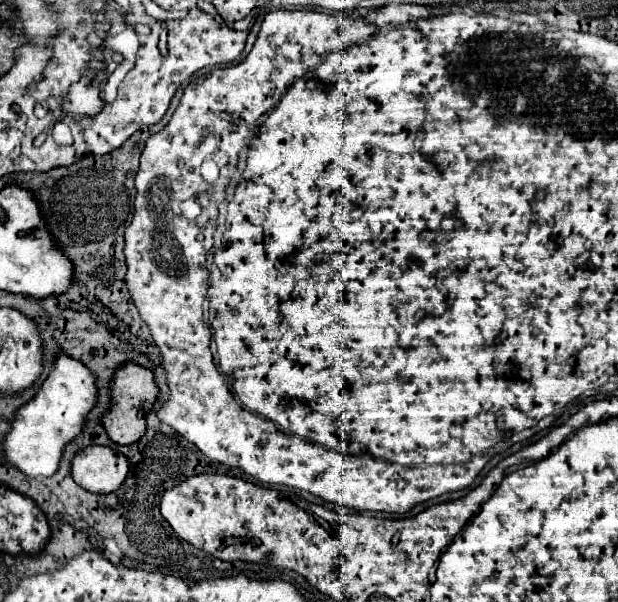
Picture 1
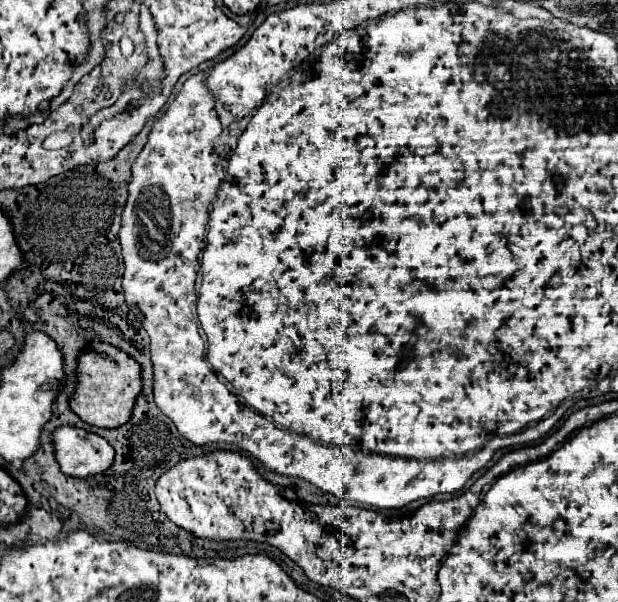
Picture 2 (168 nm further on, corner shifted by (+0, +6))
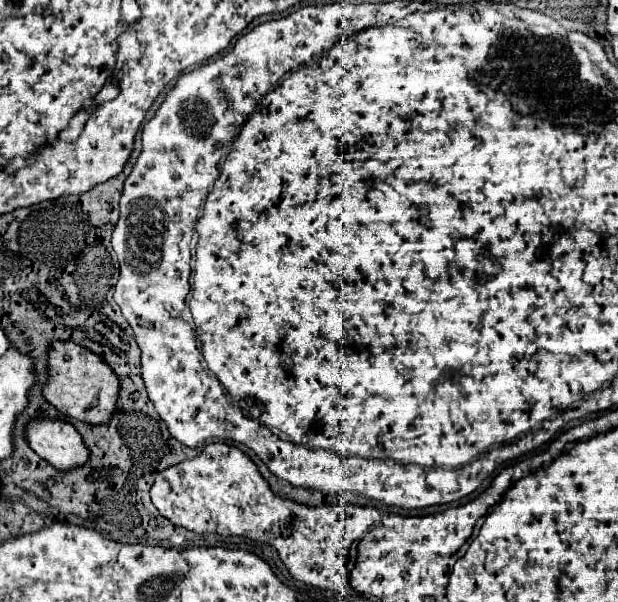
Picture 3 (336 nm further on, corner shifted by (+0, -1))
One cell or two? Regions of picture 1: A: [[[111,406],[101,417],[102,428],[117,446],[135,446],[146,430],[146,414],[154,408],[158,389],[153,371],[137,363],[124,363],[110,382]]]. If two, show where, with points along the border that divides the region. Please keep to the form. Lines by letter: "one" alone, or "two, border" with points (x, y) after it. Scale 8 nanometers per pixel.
A: one

